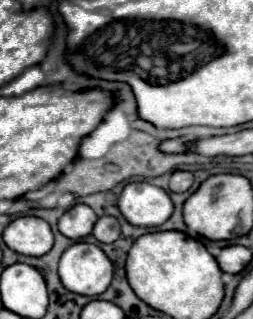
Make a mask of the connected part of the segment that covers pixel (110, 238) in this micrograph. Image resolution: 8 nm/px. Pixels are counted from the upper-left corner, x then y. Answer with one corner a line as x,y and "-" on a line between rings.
100,216
92,234
98,242
116,242
120,238
120,224
114,216

